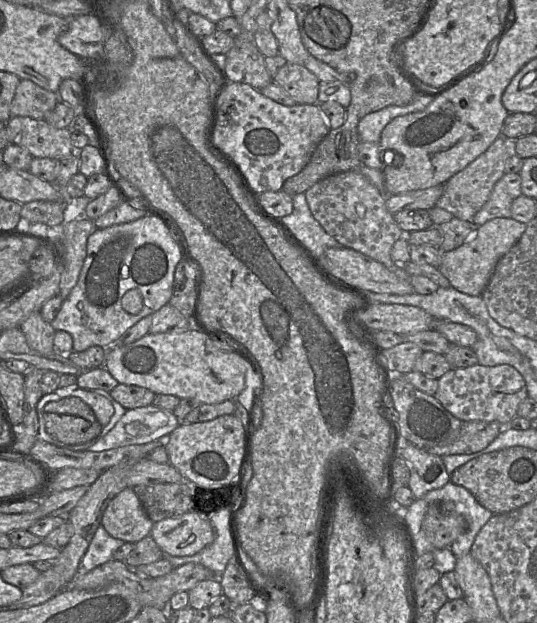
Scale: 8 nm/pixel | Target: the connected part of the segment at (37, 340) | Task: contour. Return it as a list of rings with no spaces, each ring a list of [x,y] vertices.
[[[40,312],[32,313],[20,326],[29,347],[41,355],[56,352],[53,344],[56,330],[46,322]]]

